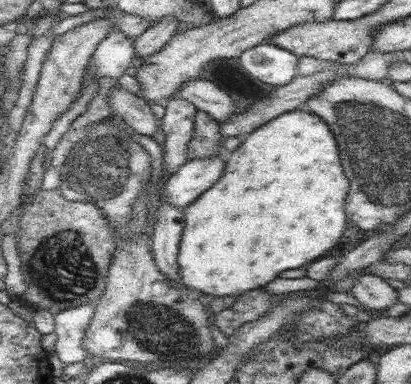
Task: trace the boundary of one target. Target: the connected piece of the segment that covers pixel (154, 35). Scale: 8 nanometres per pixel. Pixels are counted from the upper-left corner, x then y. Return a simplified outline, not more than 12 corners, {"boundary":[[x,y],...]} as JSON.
{"boundary":[[179,18],[151,24],[133,41],[135,57],[145,60],[175,36]]}

